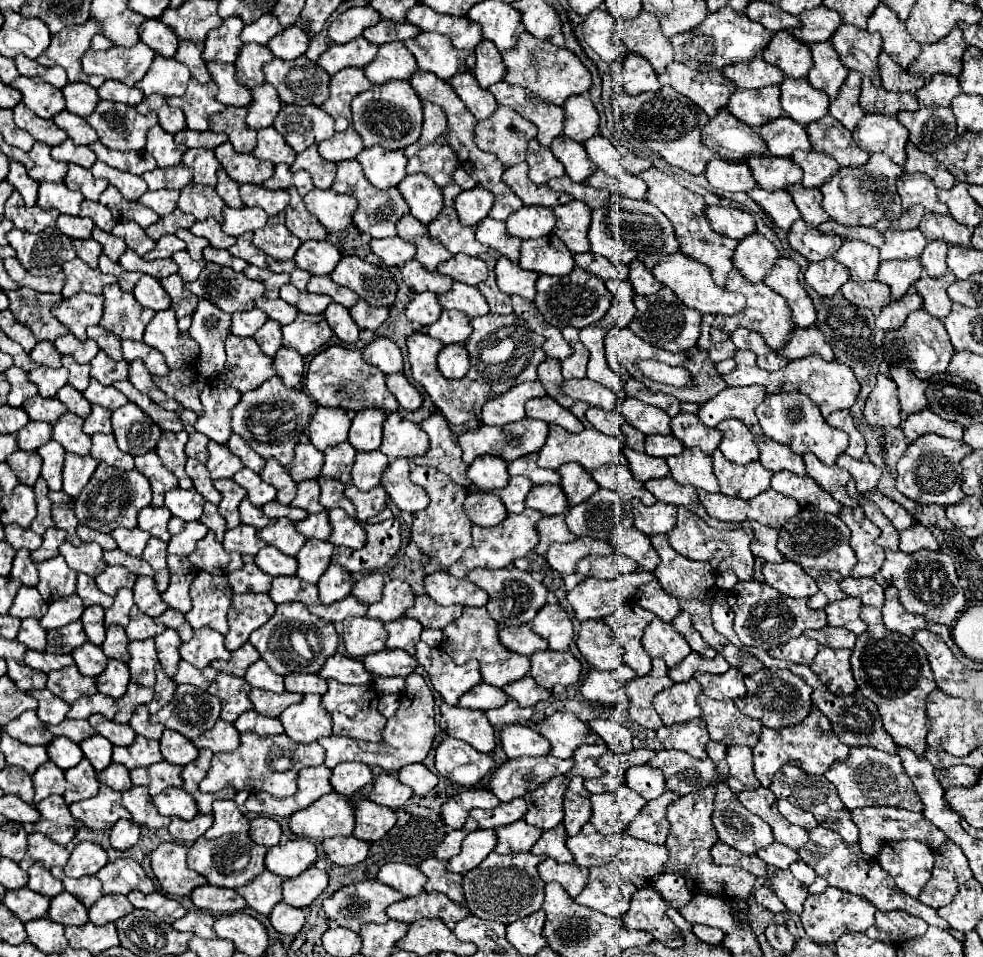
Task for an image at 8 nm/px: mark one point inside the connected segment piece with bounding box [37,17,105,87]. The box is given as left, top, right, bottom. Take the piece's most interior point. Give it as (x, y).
(67, 47)

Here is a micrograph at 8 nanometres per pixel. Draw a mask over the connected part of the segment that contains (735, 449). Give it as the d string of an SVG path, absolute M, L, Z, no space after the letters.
M725 419L717 425L717 429L721 431L719 451L725 455L727 461L737 465L747 465L751 461L757 461L759 449L753 441L751 431L745 427L743 421Z

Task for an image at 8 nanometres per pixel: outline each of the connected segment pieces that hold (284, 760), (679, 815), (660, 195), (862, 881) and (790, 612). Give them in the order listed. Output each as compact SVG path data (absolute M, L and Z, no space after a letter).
M255 733L241 735L241 745L233 753L215 753L211 759L209 773L201 781L201 789L205 793L215 793L229 783L241 791L257 793L267 791L275 797L289 797L297 791L297 773L305 767L317 767L325 761L325 749L319 743L301 745L291 741L285 733L275 737L257 737Z
M713 785L707 789L701 789L697 793L689 793L677 801L673 801L667 809L667 819L671 823L669 837L665 841L669 849L669 861L667 871L679 873L685 877L689 889L693 893L705 893L705 895L719 895L731 901L737 899L749 899L755 879L753 873L736 866L717 866L713 863L709 849L717 841L717 831L713 827L711 815L713 815Z
M647 169L641 173L641 179L649 185L649 191L647 191L647 201L655 207L659 207L659 211L673 223L673 229L675 229L675 237L677 237L677 243L679 243L679 251L685 253L687 257L693 257L705 265L711 267L713 271L713 279L719 287L725 287L727 283L727 275L729 271L733 271L733 249L737 247L737 241L731 239L731 237L725 237L725 235L719 235L711 229L709 221L705 219L703 215L703 209L705 209L705 201L701 195L695 195L691 193L689 189L685 187L675 187L675 181L661 173L659 169Z
M815 827L809 831L809 841L807 845L803 845L801 849L797 849L799 857L819 875L819 877L825 877L829 881L831 887L837 887L841 891L847 891L847 893L853 893L857 897L863 897L867 899L871 905L875 905L877 911L883 911L883 913L889 913L891 909L903 909L911 915L917 915L921 917L925 923L929 925L935 925L943 931L949 931L949 923L947 921L941 921L941 917L937 917L935 909L927 907L927 905L921 905L921 901L917 899L911 899L907 897L905 893L901 893L897 887L893 887L893 879L877 865L877 859L875 857L865 857L865 853L861 853L861 847L855 845L855 843L845 843L841 839L839 833L831 831L831 829L825 829L825 827Z
M739 581L731 591L727 591L727 603L735 613L733 631L737 633L739 641L747 647L761 647L765 651L771 651L787 643L791 637L803 635L803 631L807 629L821 629L827 625L825 611L809 609L805 597L791 599L771 589L767 583L759 583L759 581Z

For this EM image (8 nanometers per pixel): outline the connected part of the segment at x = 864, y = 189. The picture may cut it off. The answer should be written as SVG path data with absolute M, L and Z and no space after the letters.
M873 153L863 167L843 167L835 177L831 177L823 187L823 209L829 213L833 221L841 225L861 225L861 227L875 227L881 219L901 217L903 207L897 193L897 177L901 177L903 167L895 165L885 157L885 153Z

